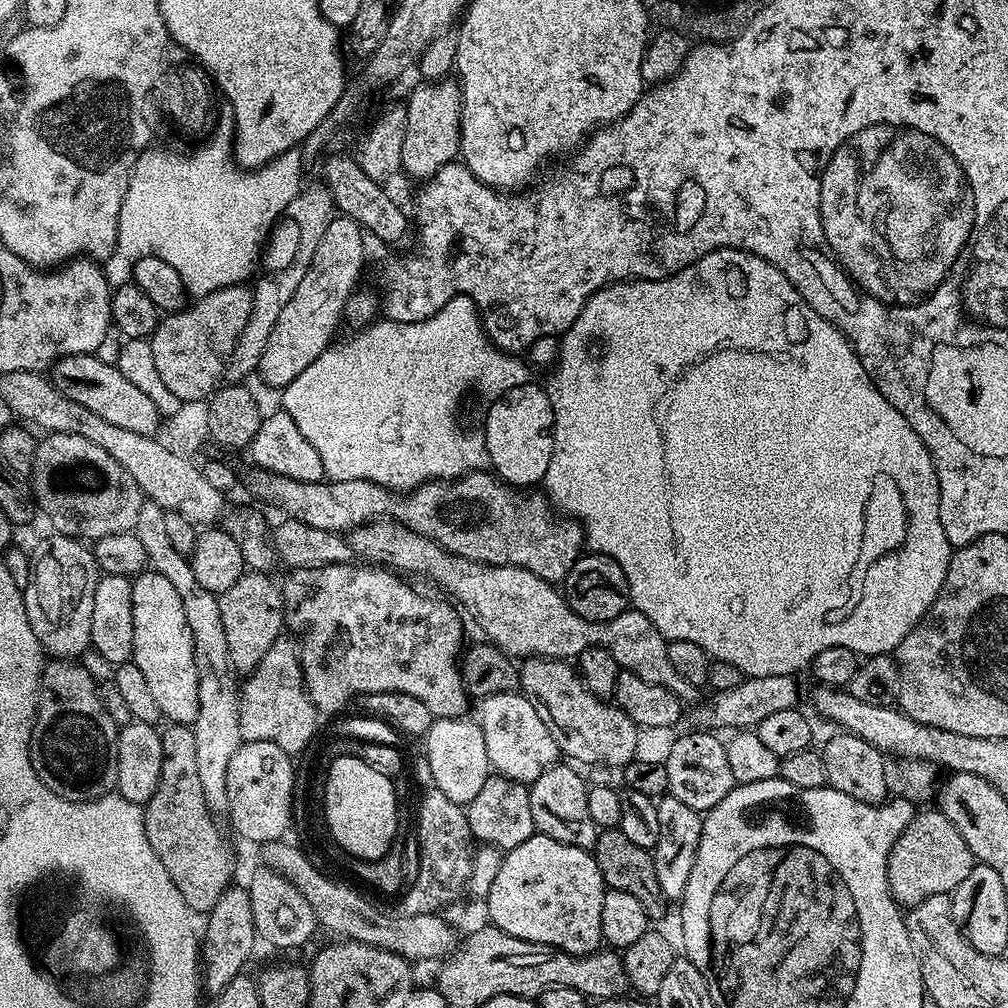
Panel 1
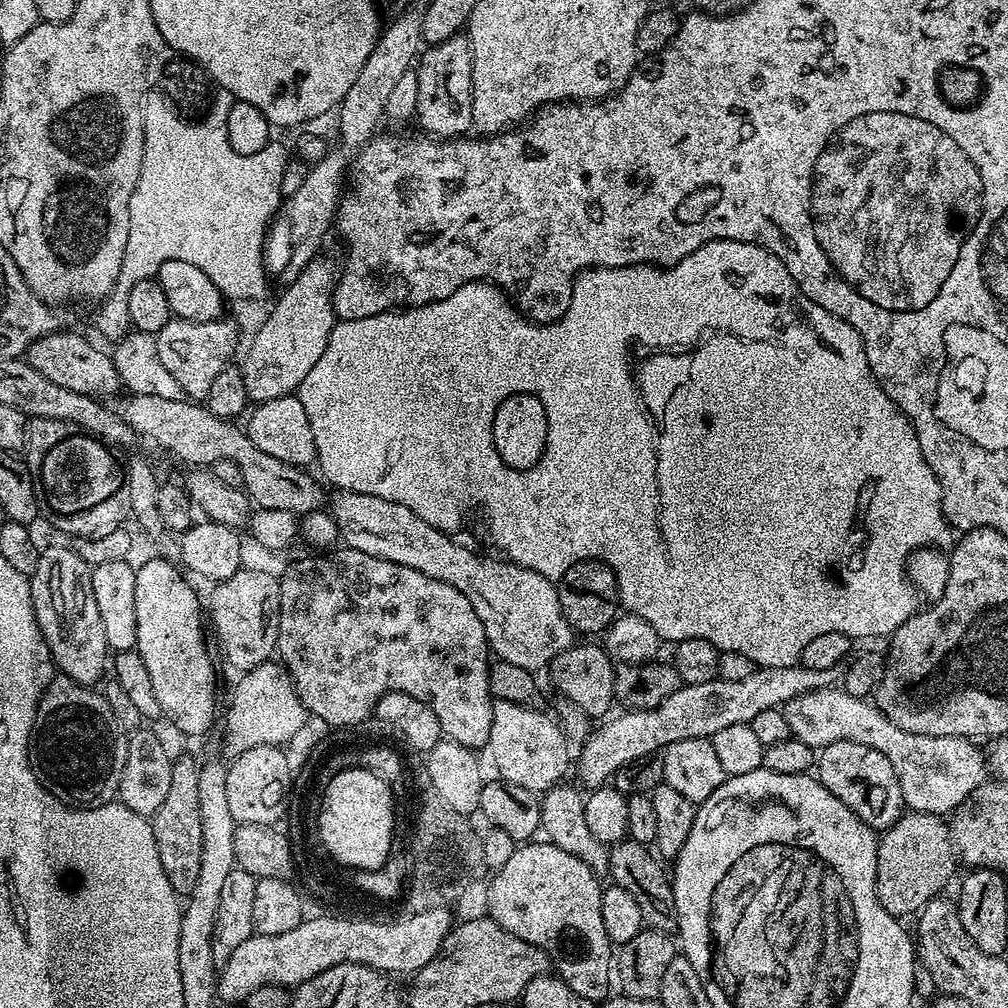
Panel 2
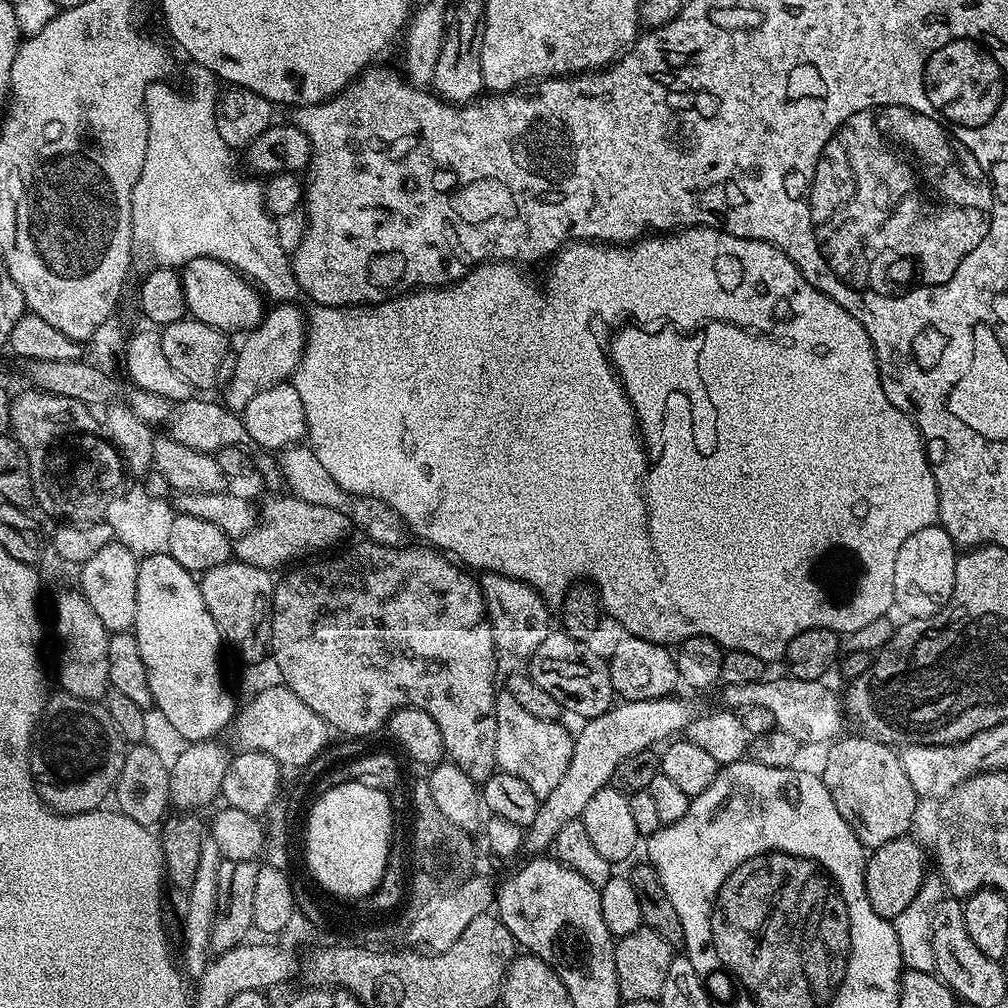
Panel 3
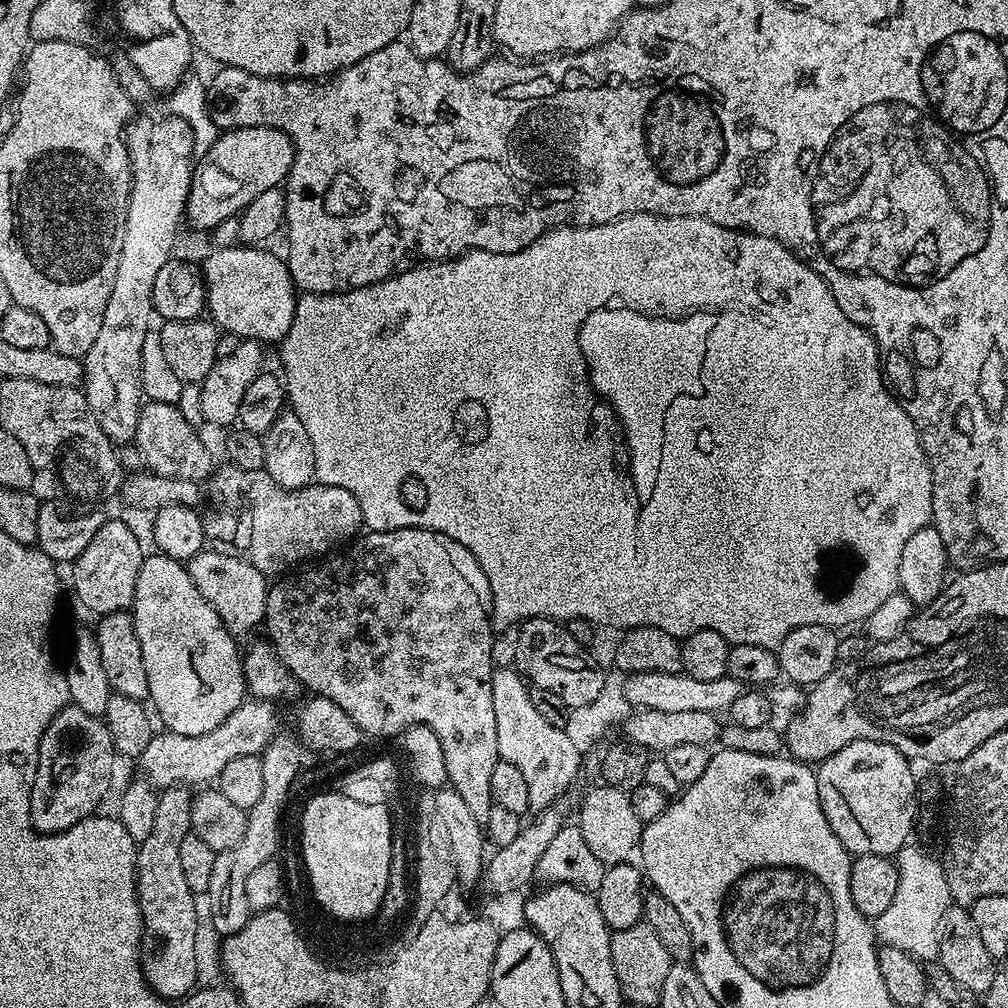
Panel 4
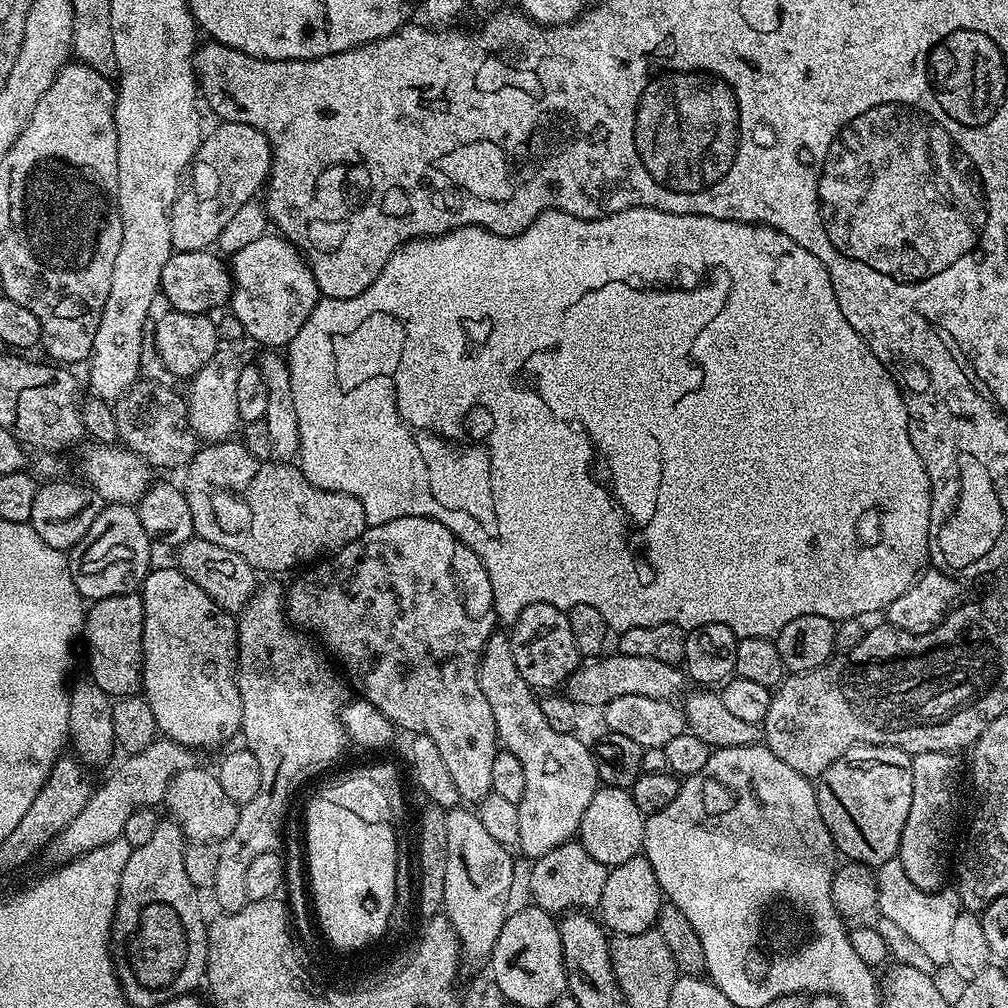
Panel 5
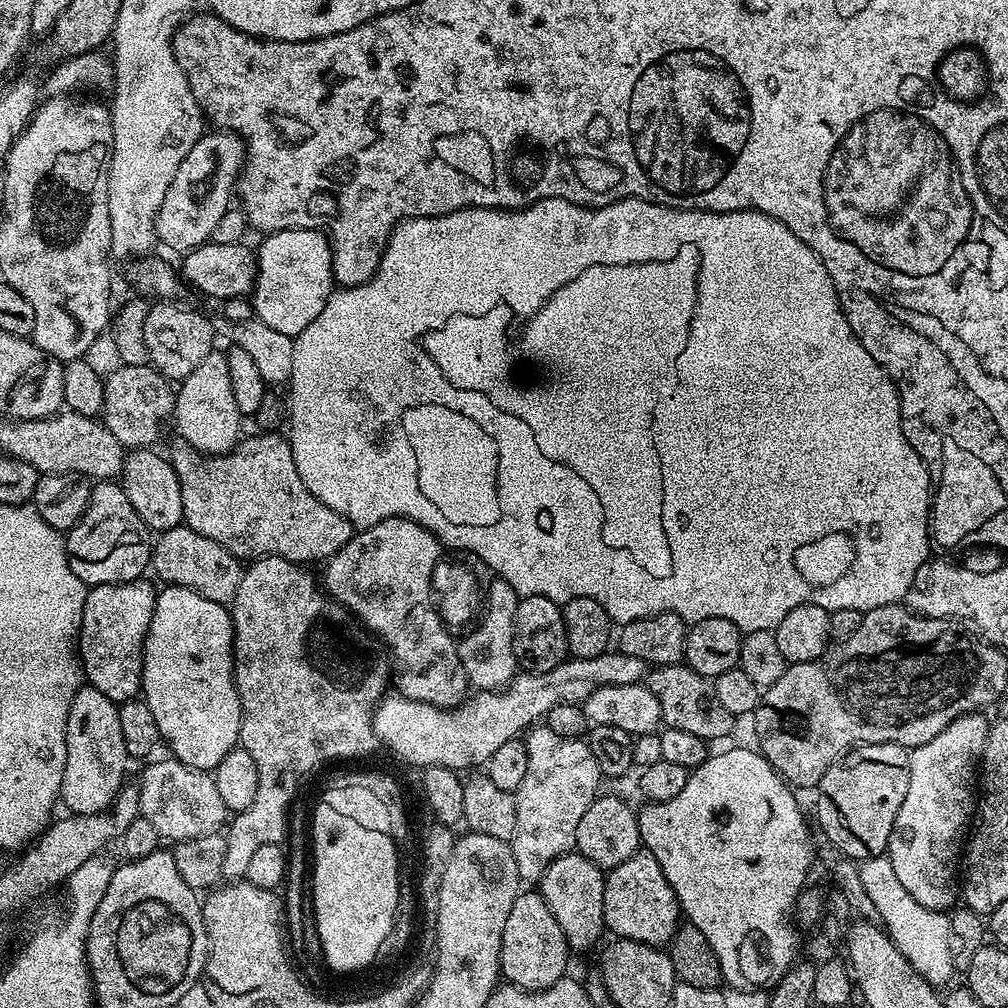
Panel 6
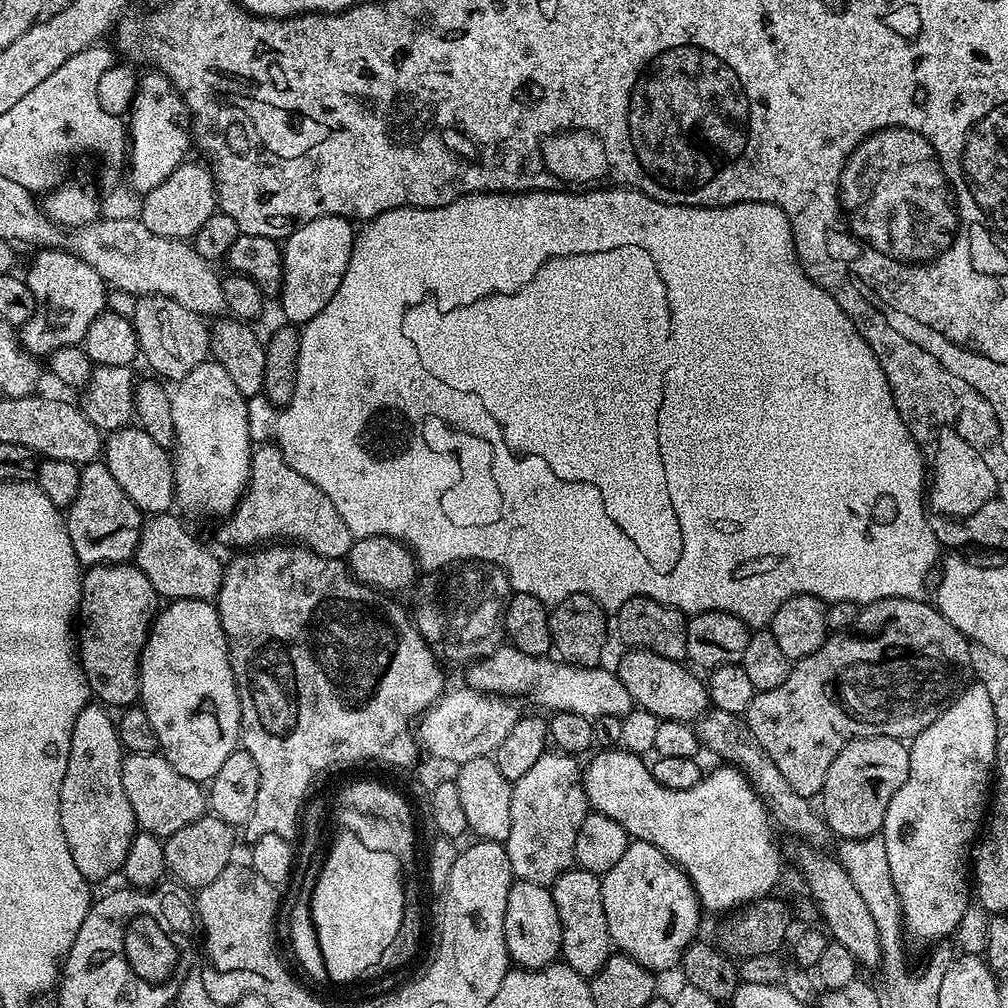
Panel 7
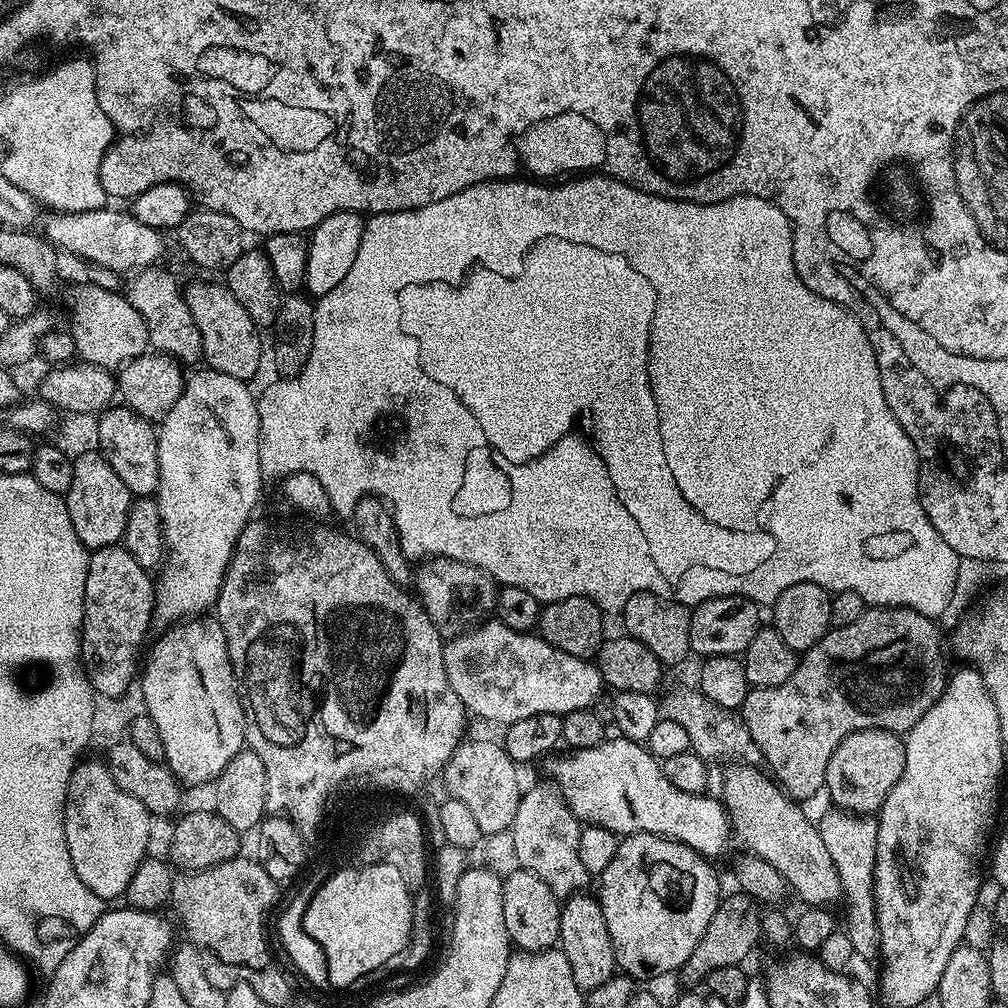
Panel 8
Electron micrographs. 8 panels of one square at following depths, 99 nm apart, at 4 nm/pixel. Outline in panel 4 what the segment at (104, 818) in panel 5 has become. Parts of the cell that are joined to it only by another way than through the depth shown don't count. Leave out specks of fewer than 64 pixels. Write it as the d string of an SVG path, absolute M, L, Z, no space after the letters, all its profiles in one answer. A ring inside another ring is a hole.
M255 698L245 699L244 703L222 722L222 726L214 726L210 734L174 734L167 730L155 733L138 757L138 764L143 779L153 788L163 790L177 786L204 786L207 780L215 781L222 774L229 762L234 758L260 756L264 749L272 743L277 735L276 712L271 703Z

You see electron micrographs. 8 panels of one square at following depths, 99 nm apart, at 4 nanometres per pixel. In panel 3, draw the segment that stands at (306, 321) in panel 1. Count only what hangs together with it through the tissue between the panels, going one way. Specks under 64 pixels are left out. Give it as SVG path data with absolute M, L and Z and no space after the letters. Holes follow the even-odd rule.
M280 302L269 307L264 319L243 337L244 345L236 352L238 366L234 366L234 374L223 389L223 403L233 412L243 413L246 402L250 402L250 398L254 398L258 390L285 383L296 371L304 353L306 335L306 312L298 305L296 302Z

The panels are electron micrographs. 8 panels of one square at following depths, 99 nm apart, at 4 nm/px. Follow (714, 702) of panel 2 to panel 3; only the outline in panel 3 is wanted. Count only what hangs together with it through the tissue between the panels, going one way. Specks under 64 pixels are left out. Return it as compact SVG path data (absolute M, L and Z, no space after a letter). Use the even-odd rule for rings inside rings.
M671 696L662 699L621 701L603 714L585 721L582 724L582 730L577 731L573 739L570 765L567 766L566 772L562 774L558 786L554 786L554 790L550 790L550 794L541 799L538 814L534 814L534 822L530 822L530 826L525 831L524 848L527 851L530 850L529 853L532 854L547 853L556 843L558 830L562 830L562 826L566 826L566 822L581 819L586 810L586 805L590 803L590 798L594 798L594 794L598 794L598 790L611 785L613 772L623 758L628 758L630 754L636 752L645 752L655 747L654 744L662 741L662 743L665 743L668 739L683 733L697 714L698 709L692 703L680 700L678 696Z

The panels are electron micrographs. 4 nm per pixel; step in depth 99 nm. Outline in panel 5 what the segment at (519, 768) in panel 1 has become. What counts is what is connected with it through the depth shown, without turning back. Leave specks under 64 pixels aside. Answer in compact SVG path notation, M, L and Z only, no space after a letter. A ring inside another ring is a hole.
M496 634L489 635L480 656L478 678L482 694L486 694L486 702L490 702L494 710L499 743L510 754L514 754L518 762L522 762L526 790L518 804L518 851L528 856L529 861L537 860L542 858L542 854L550 854L550 850L562 846L579 833L582 814L586 814L586 806L590 806L590 798L594 798L598 787L596 758L593 749L580 742L575 734L554 730L546 722L540 709L540 701L534 698L533 688L526 682L526 678L522 678L522 674L518 674L518 666L514 666L512 641L507 635L500 634L500 644L496 644Z

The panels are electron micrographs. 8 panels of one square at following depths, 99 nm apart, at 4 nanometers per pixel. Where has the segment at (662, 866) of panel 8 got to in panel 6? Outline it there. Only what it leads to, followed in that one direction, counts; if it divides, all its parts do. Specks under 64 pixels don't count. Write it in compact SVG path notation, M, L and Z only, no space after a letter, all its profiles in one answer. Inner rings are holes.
M647 850L634 853L604 878L604 926L613 937L664 946L671 941L682 913L680 903L662 874L662 866Z

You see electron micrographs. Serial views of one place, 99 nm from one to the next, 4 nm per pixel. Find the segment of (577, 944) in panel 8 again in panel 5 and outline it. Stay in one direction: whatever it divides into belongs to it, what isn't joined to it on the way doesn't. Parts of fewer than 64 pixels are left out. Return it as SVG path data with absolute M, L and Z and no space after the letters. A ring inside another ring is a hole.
M575 839L567 840L562 846L550 850L550 854L542 854L542 858L531 861L530 867L532 869L528 872L528 892L532 895L531 903L535 907L553 914L567 914L573 910L599 909L609 869L602 862L590 858L590 854L586 854L584 847Z

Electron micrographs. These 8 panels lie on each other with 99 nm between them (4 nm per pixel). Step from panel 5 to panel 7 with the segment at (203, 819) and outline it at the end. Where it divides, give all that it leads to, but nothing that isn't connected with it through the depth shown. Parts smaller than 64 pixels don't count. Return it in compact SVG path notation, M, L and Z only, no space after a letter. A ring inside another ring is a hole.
M128 752L122 762L122 790L126 790L126 798L130 798L137 825L153 836L166 838L206 812L205 789L197 781L182 778L160 754Z

